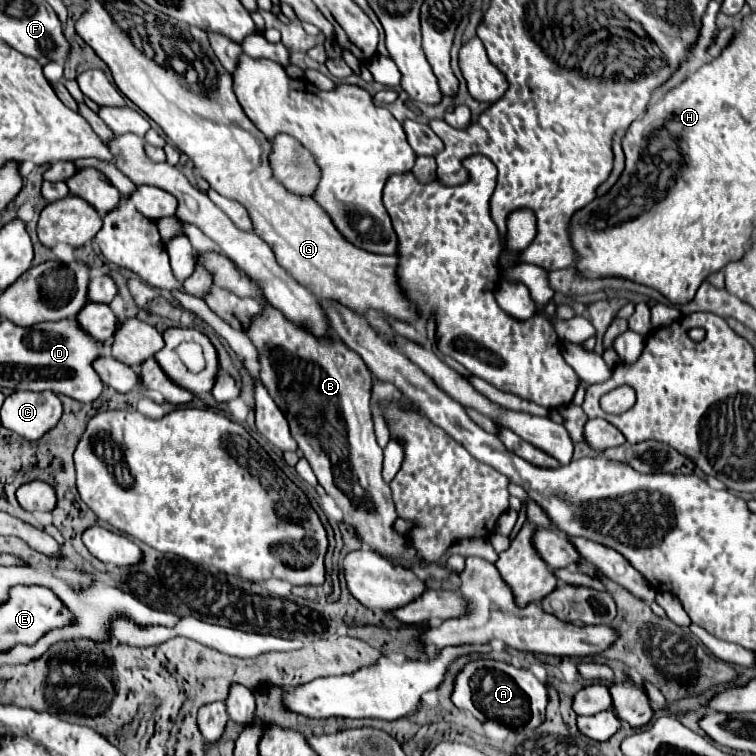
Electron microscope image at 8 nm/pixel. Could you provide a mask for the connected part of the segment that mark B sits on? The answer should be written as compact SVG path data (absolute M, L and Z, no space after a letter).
M196 252L196 262L212 274L212 282L240 298L254 298L262 310L250 318L244 334L252 340L260 360L260 382L274 398L290 424L304 458L310 462L320 486L336 500L364 544L386 554L394 564L408 568L426 566L418 560L416 550L406 546L406 538L392 530L396 510L390 486L382 480L383 449L378 446L370 414L372 374L368 366L336 334L316 338L308 328L290 322L278 308L266 302L258 282L242 274L236 264L218 252Z

